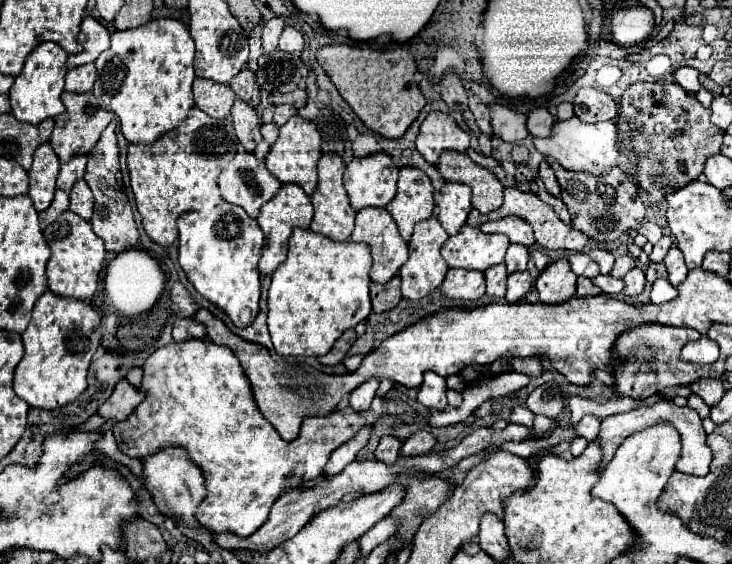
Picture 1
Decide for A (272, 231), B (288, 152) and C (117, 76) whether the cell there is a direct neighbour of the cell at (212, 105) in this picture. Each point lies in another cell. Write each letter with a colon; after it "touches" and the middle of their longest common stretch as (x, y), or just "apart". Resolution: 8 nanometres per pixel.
A: apart
B: apart
C: touches (192, 91)

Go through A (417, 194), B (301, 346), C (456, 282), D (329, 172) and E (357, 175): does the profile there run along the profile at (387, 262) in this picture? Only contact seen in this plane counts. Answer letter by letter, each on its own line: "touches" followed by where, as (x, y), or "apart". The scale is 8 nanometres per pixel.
A: touches (396, 225)
B: touches (370, 254)
C: apart
D: touches (354, 224)
E: touches (370, 206)

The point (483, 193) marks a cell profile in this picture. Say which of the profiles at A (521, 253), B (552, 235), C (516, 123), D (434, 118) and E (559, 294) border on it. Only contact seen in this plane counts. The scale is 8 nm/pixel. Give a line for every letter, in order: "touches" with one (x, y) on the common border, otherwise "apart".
A: apart
B: touches (490, 211)
C: apart
D: touches (449, 149)
E: apart

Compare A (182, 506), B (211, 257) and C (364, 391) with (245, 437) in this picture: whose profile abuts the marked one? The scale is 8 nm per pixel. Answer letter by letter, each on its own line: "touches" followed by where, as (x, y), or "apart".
A: touches (197, 465)
B: apart
C: touches (363, 410)

